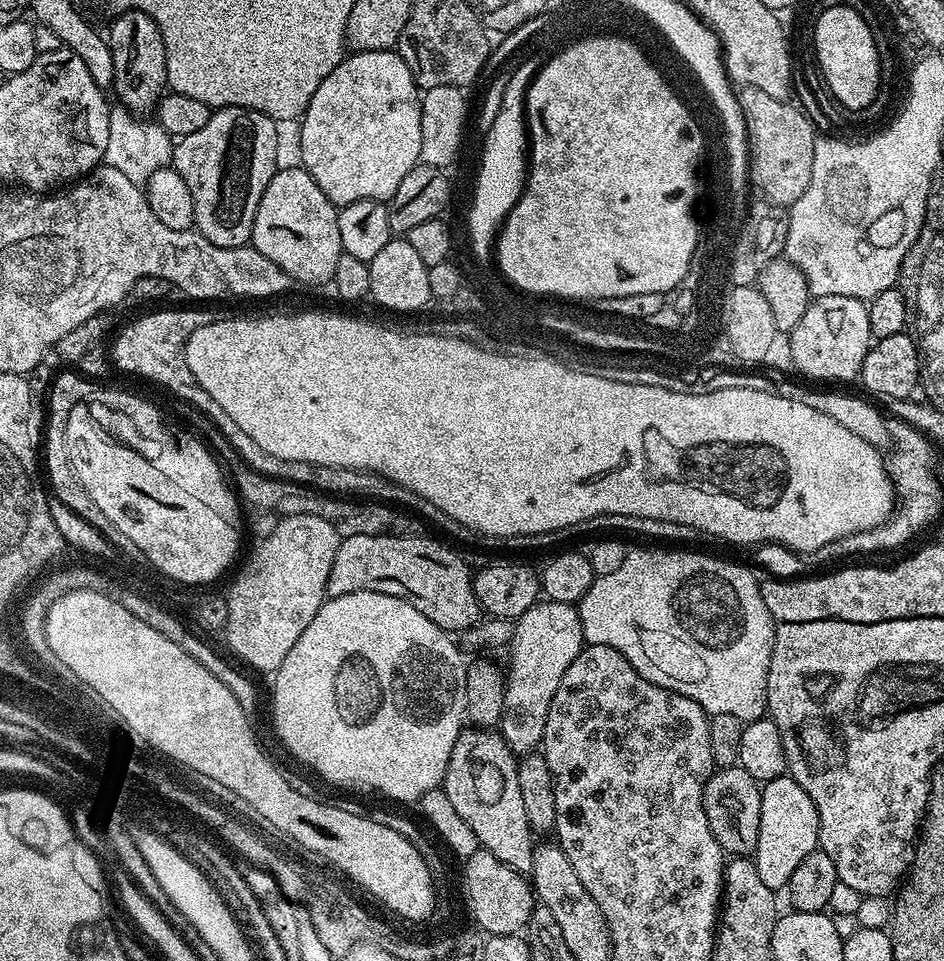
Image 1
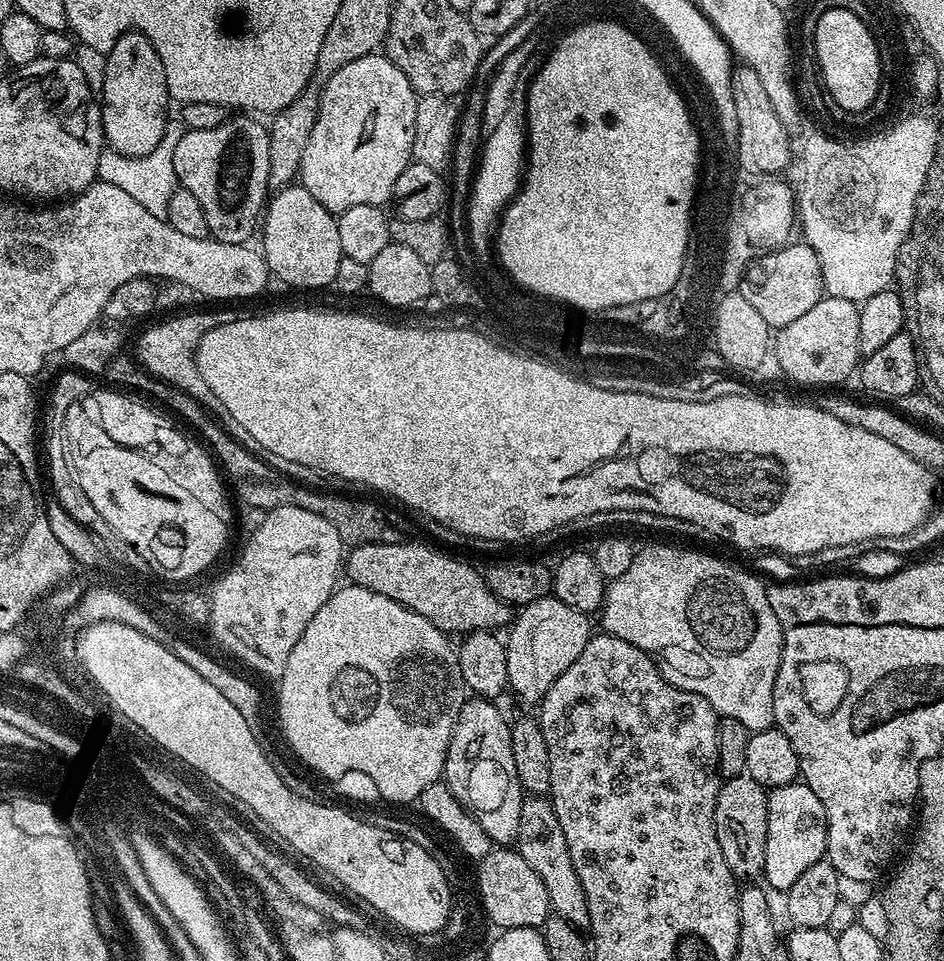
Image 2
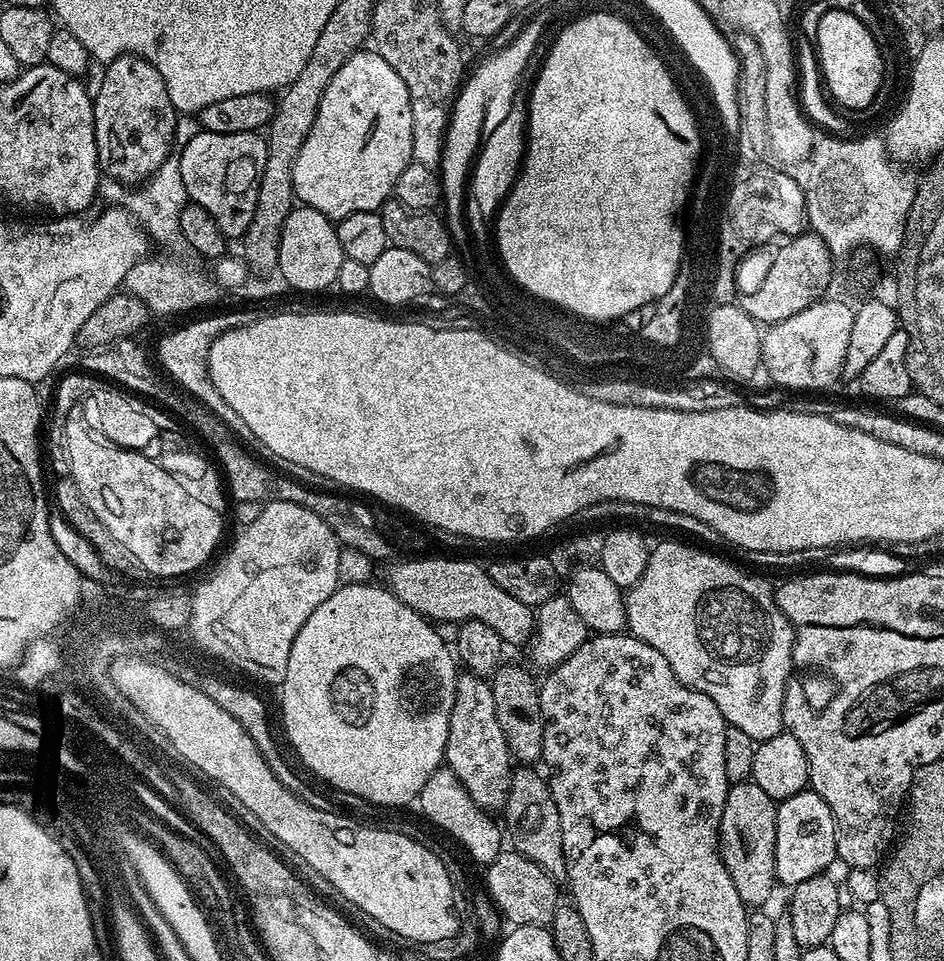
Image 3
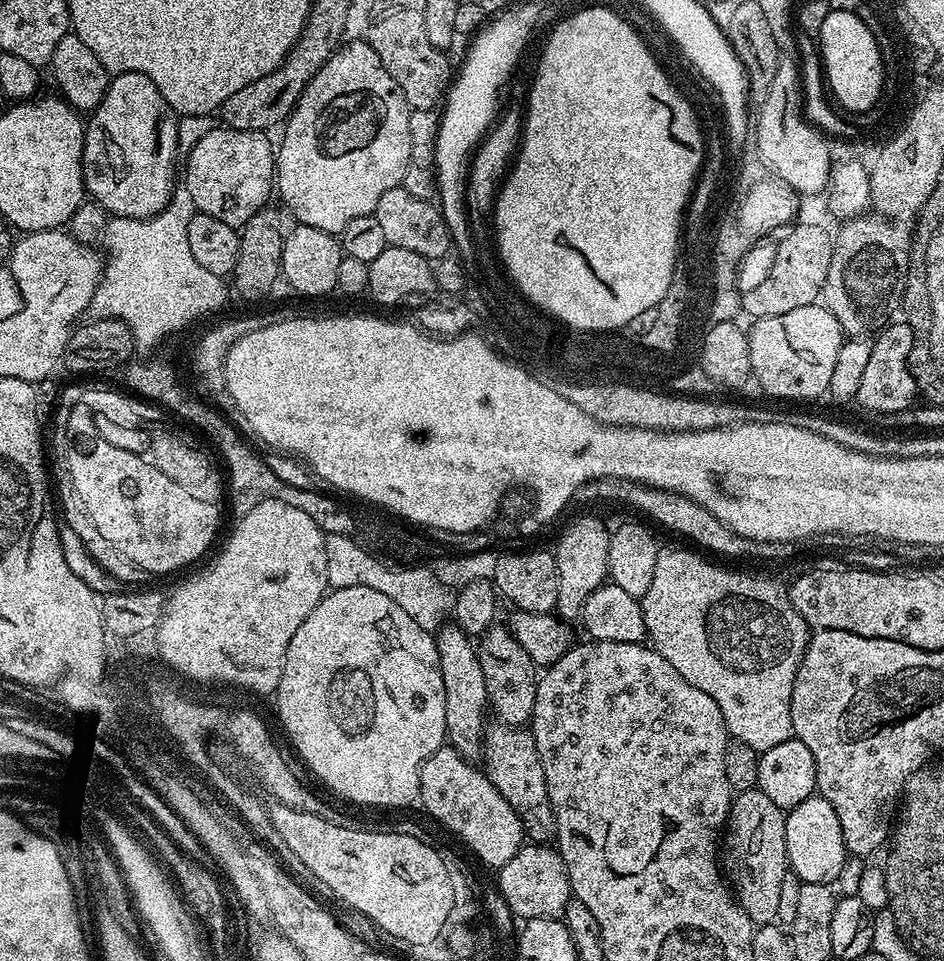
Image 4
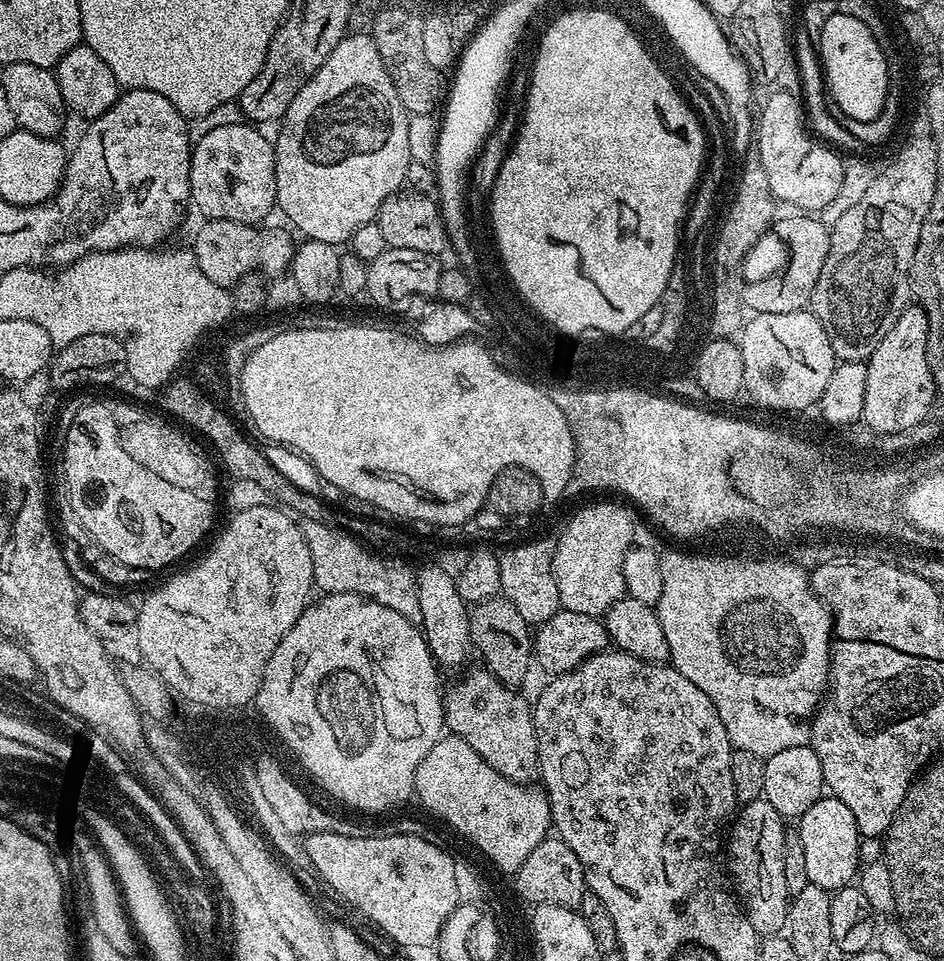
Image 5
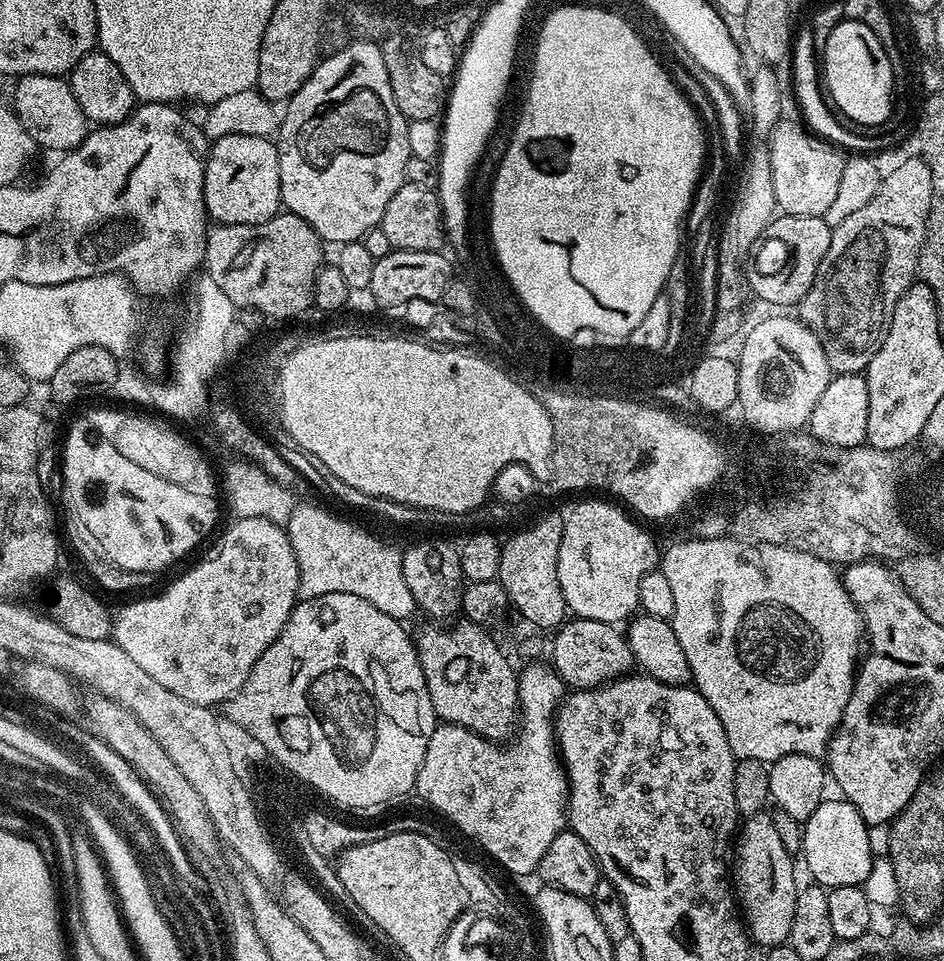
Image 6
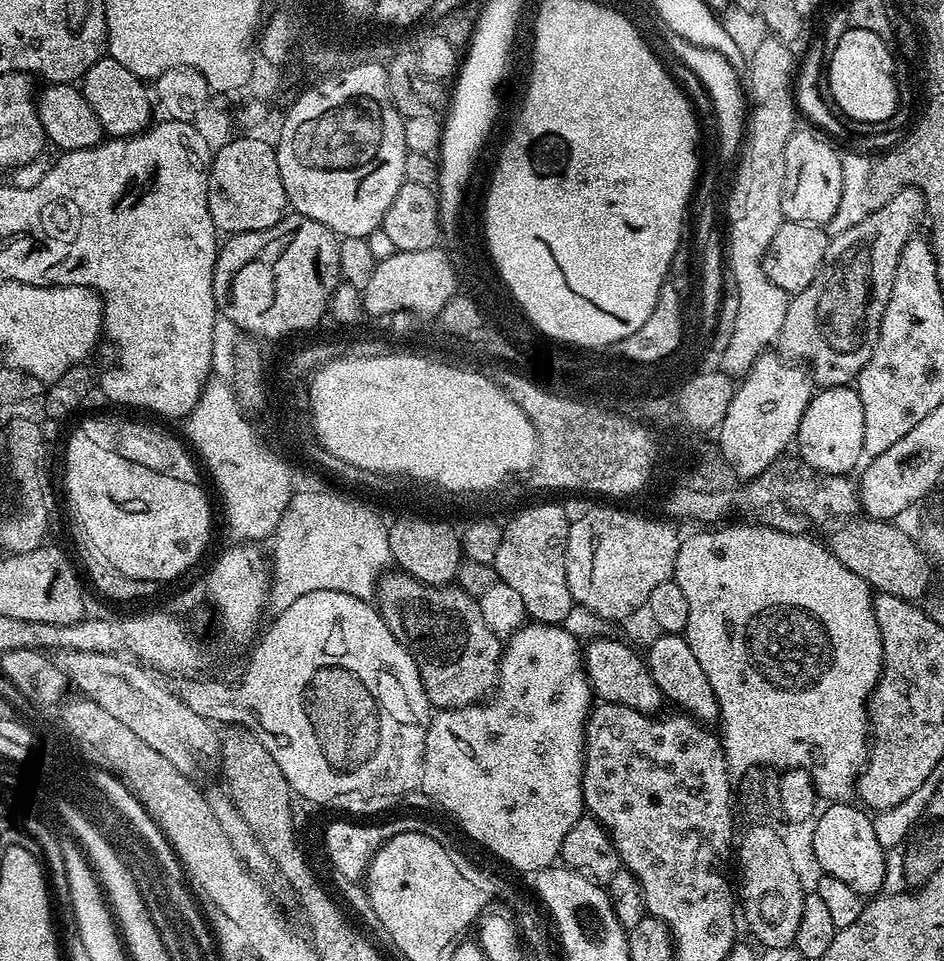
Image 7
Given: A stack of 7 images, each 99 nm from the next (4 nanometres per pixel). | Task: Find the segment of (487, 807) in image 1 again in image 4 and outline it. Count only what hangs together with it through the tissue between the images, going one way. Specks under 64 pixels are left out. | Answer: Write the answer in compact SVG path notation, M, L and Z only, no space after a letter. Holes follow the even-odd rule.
M445 623L435 633L435 637L438 646L438 662L442 670L442 686L446 686L447 743L465 758L479 757L486 731L484 711L487 713L490 708L486 681L480 665L480 653L474 647L470 637L457 628L455 623Z

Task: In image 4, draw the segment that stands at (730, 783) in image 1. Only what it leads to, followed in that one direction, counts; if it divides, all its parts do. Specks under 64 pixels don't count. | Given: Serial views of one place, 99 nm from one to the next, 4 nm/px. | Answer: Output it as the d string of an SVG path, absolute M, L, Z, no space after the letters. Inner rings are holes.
M758 787L736 792L732 798L732 809L728 812L726 831L722 836L722 868L740 909L756 926L776 920L782 882L790 873L785 815L785 809L774 806L774 802L770 802Z

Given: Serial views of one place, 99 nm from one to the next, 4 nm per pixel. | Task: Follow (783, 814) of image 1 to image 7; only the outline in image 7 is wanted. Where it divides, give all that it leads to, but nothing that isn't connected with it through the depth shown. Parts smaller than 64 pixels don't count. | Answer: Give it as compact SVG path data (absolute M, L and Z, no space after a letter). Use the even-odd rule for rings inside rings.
M832 802L828 809L821 811L816 819L816 829L813 832L814 855L820 863L820 868L825 876L839 878L846 882L850 890L854 890L859 896L871 898L883 889L883 879L886 878L886 850L878 842L872 825L873 817L863 807L852 802Z

